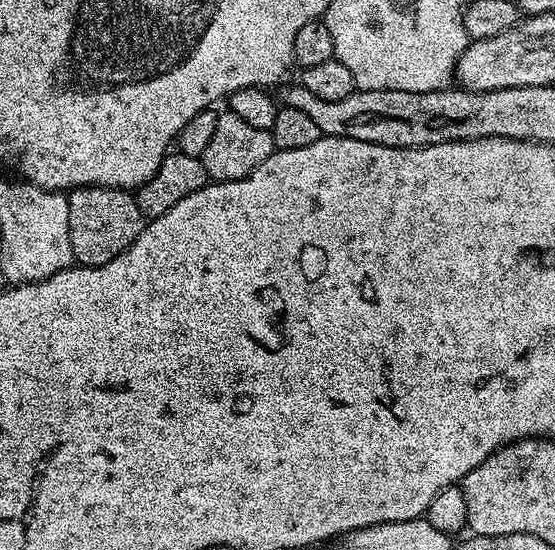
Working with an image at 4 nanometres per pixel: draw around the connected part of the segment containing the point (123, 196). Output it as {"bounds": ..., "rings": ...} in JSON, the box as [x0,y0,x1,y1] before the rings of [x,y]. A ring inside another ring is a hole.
{"bounds":[66,188,145,268],"rings":[[[72,188],[66,197],[69,202],[69,242],[73,242],[76,265],[100,268],[105,262],[113,262],[113,258],[124,252],[143,232],[145,217],[130,191],[121,188]]]}

